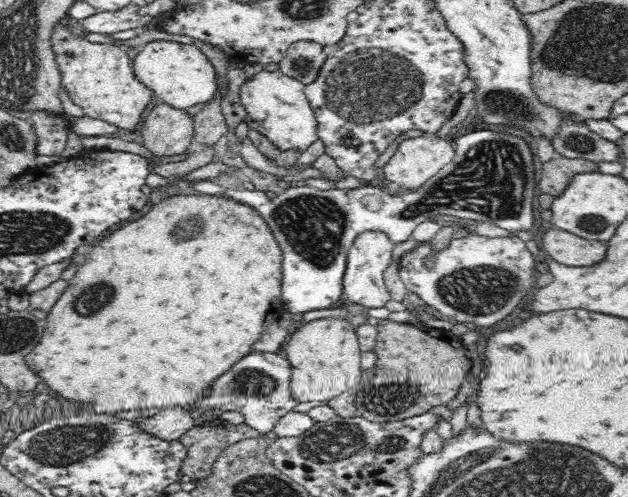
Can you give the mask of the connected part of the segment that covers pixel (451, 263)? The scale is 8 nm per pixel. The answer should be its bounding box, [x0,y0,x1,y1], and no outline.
[399,233,537,327]

